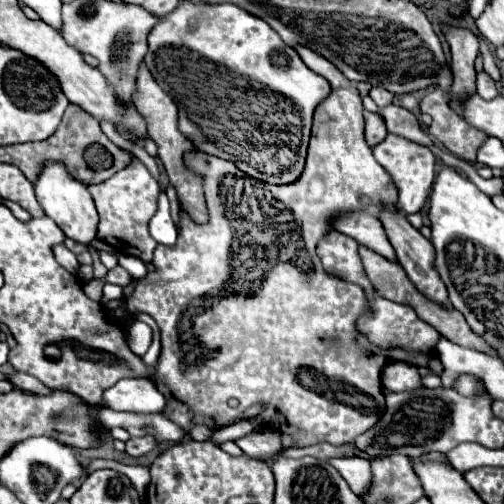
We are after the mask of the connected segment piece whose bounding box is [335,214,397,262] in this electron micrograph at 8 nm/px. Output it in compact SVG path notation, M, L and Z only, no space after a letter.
M343 214L335 218L335 230L355 238L361 246L367 246L373 252L383 254L387 260L397 262L395 250L389 244L379 218L373 218L371 214Z

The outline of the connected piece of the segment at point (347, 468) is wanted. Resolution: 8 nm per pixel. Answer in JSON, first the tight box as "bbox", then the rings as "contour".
{"bbox":[329,458,373,496],"contour":[[[333,458],[333,462],[329,464],[333,464],[339,470],[339,474],[347,480],[349,488],[357,496],[363,496],[371,488],[373,474],[367,458]]]}

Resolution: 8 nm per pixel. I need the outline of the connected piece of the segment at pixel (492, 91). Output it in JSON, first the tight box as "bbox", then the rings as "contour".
{"bbox":[477,72,497,98],"contour":[[[487,72],[477,74],[477,92],[481,94],[481,98],[495,98],[497,96],[495,82]]]}

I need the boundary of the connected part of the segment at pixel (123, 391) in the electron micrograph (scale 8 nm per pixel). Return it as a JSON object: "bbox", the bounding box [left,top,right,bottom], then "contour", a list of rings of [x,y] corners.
{"bbox":[103,380,165,412],"contour":[[[121,380],[103,392],[103,402],[111,410],[129,412],[161,412],[165,406],[163,394],[149,380]]]}

